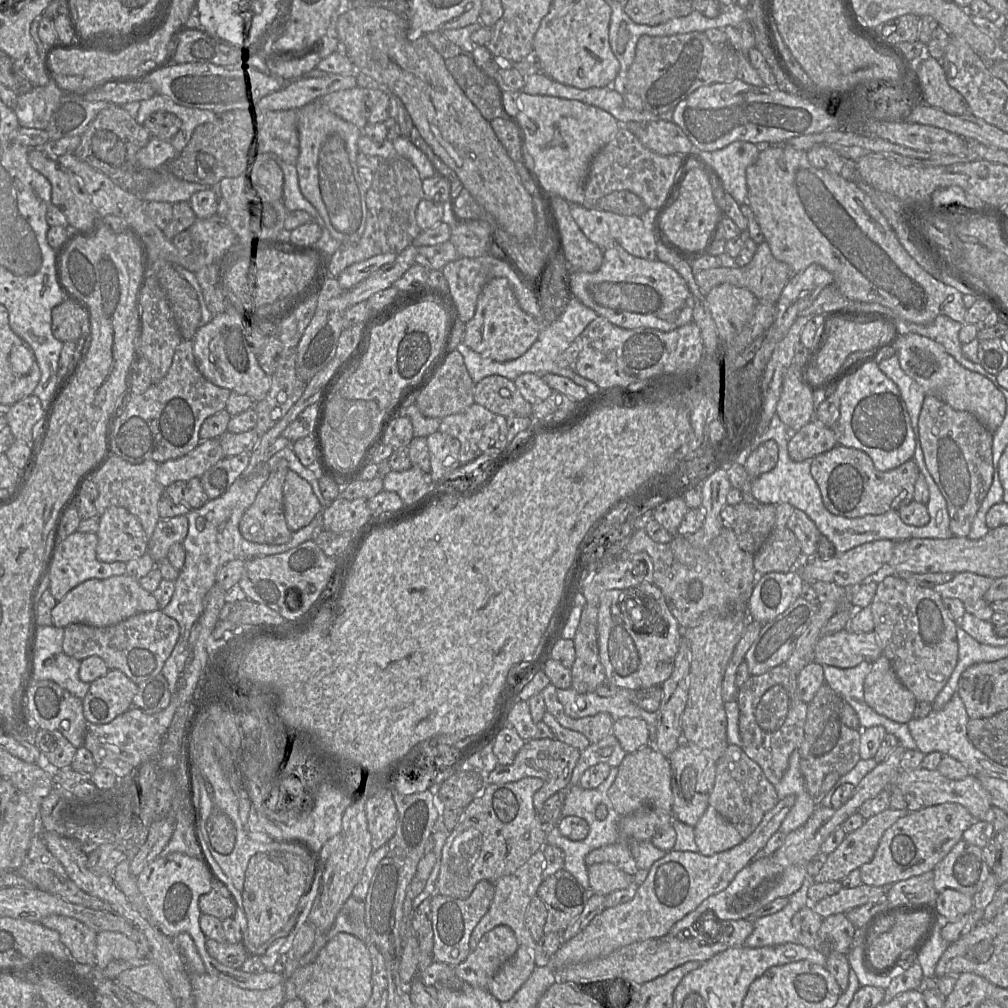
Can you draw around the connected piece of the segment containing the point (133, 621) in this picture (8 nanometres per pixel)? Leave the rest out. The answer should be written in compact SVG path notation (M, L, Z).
M162 610L136 614L116 625L94 627L88 624L74 623L64 628L63 652L79 661L91 656L100 657L109 670L119 670L137 686L161 674L163 666L171 655L180 635L178 623L166 616Z

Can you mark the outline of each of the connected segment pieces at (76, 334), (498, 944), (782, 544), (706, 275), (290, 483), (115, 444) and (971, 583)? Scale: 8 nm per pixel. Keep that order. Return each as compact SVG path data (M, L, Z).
M64 300L51 311L52 333L64 342L77 342L81 338L82 326L88 320L85 312L70 300Z
M499 925L485 933L476 949L455 966L455 974L472 986L487 989L492 977L519 946L513 930L509 926Z
M774 527L761 548L754 555L756 574L789 572L803 560L801 546L794 533L787 527Z
M766 241L757 245L752 260L745 266L705 269L694 272L694 279L703 295L707 295L714 287L728 283L737 287L746 288L757 298L758 302L776 304L783 288L791 277L789 266L777 260Z
M288 471L283 485L284 514L292 533L309 525L321 511L310 484L294 471Z
M182 340L175 350L172 365L166 376L157 384L151 385L142 394L132 394L127 405L120 412L110 428L110 455L116 455L132 464L154 460L158 464L177 459L192 452L201 442L199 432L204 421L226 409L231 391L218 387L200 373L193 354L193 342Z
M960 572L946 583L938 584L933 590L942 598L957 598L964 604L965 612L975 617L991 621L994 611L991 604L984 599L986 591L994 579L971 572Z

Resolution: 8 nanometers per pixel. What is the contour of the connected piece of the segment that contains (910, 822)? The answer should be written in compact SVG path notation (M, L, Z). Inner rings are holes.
M957 803L927 806L908 812L884 832L872 861L860 867L862 883L876 887L891 886L934 870L975 821L970 812Z

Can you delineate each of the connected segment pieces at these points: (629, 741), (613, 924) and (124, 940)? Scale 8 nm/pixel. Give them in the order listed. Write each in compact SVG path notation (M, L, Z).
M621 718L613 722L611 733L627 754L650 745L647 723L640 718Z
M792 794L779 799L775 807L764 815L754 832L729 850L712 856L704 856L700 852L666 852L665 856L652 865L632 900L604 909L584 930L562 943L550 958L550 965L557 969L585 963L632 943L667 935L678 921L694 911L704 900L724 891L737 873L753 861L770 837L779 830L795 801L796 796Z
M102 931L96 935L96 966L104 969L113 960L137 958L137 944L120 932Z

